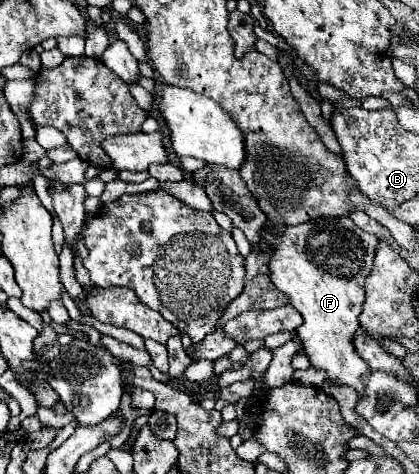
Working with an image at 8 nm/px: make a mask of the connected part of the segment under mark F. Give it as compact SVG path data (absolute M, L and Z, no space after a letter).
M350 217L316 219L294 227L272 223L266 225L282 233L280 237L264 235L264 241L274 245L274 255L270 261L272 281L290 297L292 305L304 317L304 323L296 331L302 339L310 365L324 371L332 385L356 389L362 399L366 391L362 375L370 373L370 367L358 355L352 341L360 329L358 317L366 299L364 277L370 273L378 237L364 233Z

